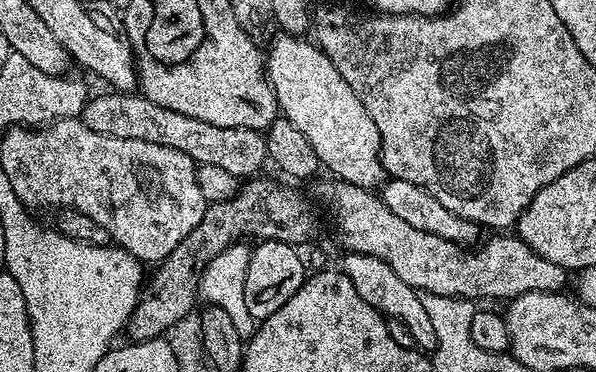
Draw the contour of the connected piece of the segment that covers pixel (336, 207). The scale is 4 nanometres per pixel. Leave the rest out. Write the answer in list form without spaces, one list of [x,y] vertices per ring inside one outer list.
[[[338,179],[326,180],[314,182],[314,200],[327,208],[344,250],[347,253],[373,255],[373,259],[389,263],[389,267],[393,267],[396,275],[405,279],[409,287],[424,293],[464,299],[510,299],[533,292],[558,293],[569,277],[568,270],[537,255],[537,251],[530,249],[517,235],[491,235],[487,242],[484,240],[478,247],[464,247],[456,241],[441,239],[441,235],[436,233],[417,231],[417,227],[405,223],[405,219],[393,215],[378,192]]]

